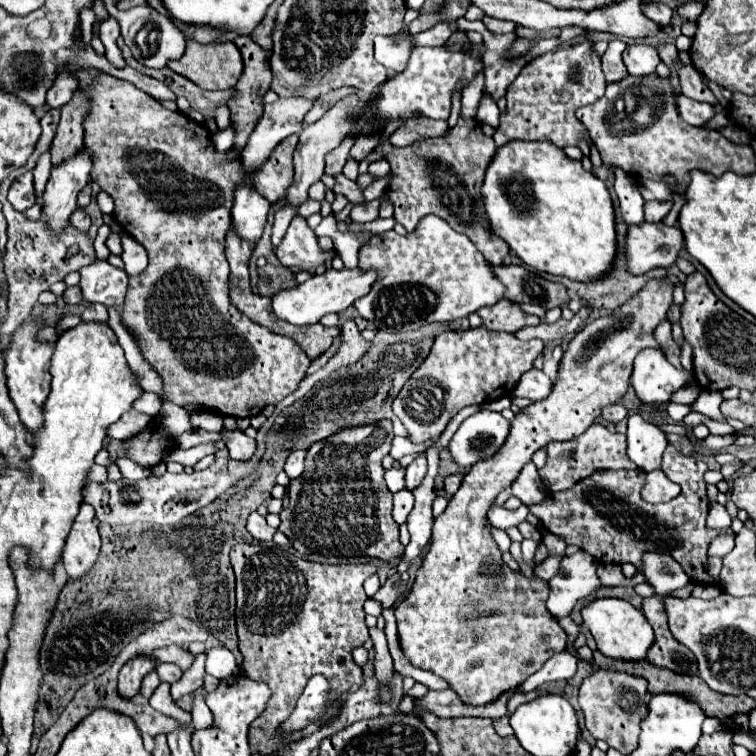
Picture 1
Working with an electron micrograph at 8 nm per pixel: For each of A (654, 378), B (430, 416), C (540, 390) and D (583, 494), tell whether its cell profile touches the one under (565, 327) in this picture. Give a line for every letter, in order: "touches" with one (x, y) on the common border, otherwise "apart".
A: apart
B: touches (530, 339)
C: apart
D: apart

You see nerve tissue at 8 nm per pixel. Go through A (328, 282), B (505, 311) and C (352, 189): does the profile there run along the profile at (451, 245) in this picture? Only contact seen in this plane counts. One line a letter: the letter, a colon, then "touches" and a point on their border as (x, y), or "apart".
A: touches (373, 284)
B: touches (491, 304)
C: apart

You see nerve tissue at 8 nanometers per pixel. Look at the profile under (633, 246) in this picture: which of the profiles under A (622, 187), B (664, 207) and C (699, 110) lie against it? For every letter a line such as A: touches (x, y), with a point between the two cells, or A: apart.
A: touches (636, 223)
B: touches (653, 222)
C: apart

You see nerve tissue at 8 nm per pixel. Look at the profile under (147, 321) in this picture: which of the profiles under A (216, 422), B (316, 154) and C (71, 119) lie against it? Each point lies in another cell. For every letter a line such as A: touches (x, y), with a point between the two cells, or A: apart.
A: touches (213, 411)
B: touches (292, 166)
C: touches (85, 116)

